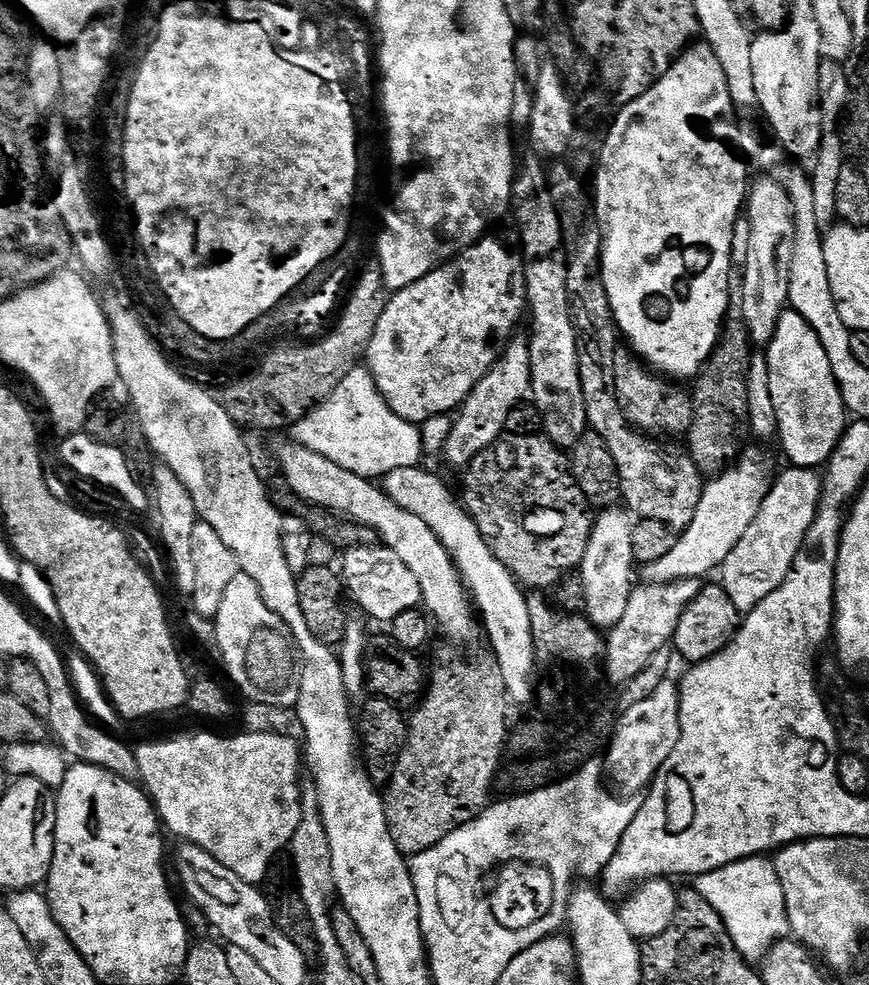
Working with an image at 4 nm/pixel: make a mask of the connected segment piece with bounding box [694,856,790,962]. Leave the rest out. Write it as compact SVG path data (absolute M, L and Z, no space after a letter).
M751 856L738 865L740 876L705 874L695 881L694 888L718 910L734 946L749 962L763 961L778 940L789 935L786 898L782 894L782 882L776 873L775 863L764 856Z

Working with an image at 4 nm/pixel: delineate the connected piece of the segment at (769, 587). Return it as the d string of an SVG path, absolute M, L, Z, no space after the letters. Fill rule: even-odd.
M785 467L780 477L771 481L766 498L762 502L762 510L758 510L758 518L750 522L750 530L742 534L742 542L730 550L726 562L719 569L718 576L722 581L726 594L730 594L730 602L738 606L741 614L747 614L766 598L790 574L794 558L818 514L822 476L815 468Z

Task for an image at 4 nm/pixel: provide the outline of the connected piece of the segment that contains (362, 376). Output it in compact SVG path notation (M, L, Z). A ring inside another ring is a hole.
M364 366L350 370L326 402L292 425L290 435L306 450L314 450L314 454L330 458L334 466L342 466L342 470L350 470L350 474L369 478L383 478L394 470L415 468L426 456L421 429L406 422L406 418L398 418L398 414L390 410Z

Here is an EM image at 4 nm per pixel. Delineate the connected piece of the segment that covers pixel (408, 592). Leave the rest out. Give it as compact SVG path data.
M383 544L374 547L347 549L340 560L340 573L347 593L354 596L357 604L372 618L391 623L403 610L421 605L421 586L418 578L402 558Z

